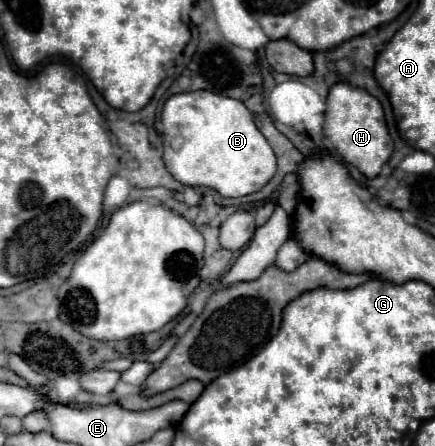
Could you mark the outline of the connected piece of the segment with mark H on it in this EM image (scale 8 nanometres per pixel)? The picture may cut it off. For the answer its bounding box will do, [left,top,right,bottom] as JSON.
[324,83,394,179]

